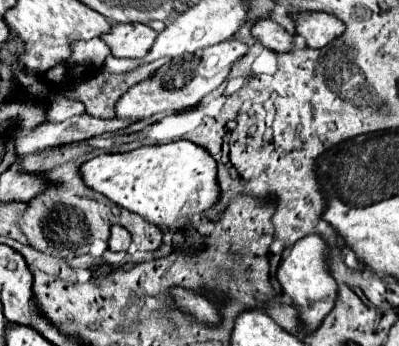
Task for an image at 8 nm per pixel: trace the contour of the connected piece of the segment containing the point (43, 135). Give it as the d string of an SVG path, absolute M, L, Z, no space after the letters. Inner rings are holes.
M82 113L78 117L70 117L70 121L62 123L46 123L32 131L32 135L18 135L16 137L16 153L18 157L26 157L28 153L36 149L48 149L58 145L68 145L76 141L86 141L96 135L104 133L116 133L126 127L126 121L114 119L96 119L88 113Z

